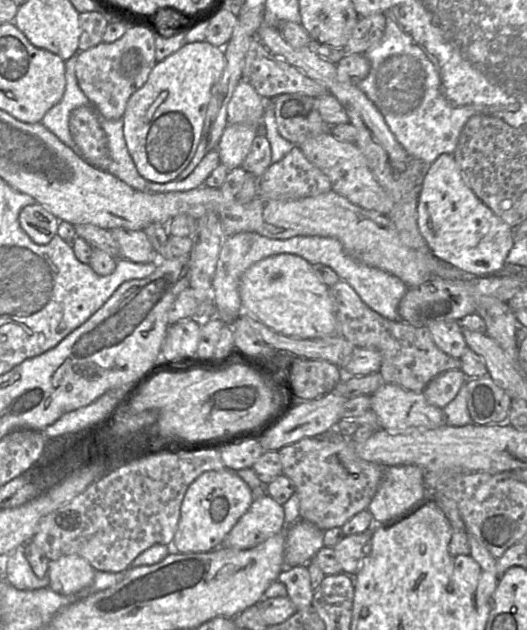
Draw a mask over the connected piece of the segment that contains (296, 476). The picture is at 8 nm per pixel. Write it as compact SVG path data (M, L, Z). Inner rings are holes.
M318 435L303 438L278 450L283 474L292 480L299 497L299 515L321 530L342 527L350 518L367 509L377 492L383 476L384 467L378 463L362 459L350 442L330 442Z

